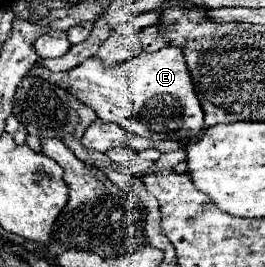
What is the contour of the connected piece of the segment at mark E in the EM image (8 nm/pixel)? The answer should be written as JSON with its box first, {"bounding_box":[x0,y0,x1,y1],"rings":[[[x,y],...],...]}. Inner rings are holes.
{"bounding_box":[29,47,203,141],"rings":[[[163,47],[155,53],[141,51],[137,57],[111,67],[103,65],[97,55],[63,73],[53,73],[41,65],[35,65],[29,75],[73,93],[73,97],[91,107],[101,121],[117,123],[129,133],[141,137],[155,141],[179,141],[181,137],[191,137],[203,129],[203,111],[179,47]]]}

